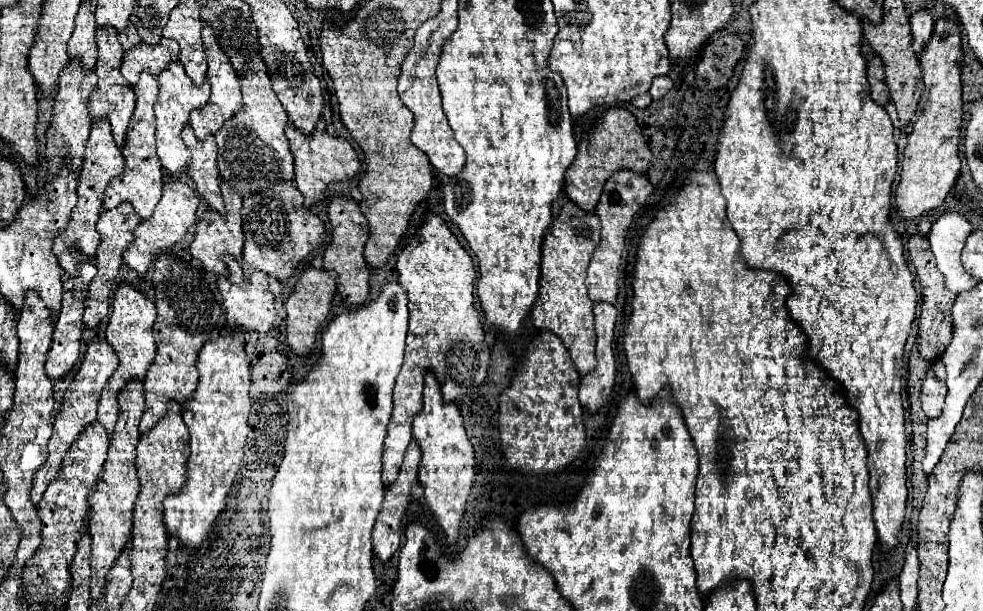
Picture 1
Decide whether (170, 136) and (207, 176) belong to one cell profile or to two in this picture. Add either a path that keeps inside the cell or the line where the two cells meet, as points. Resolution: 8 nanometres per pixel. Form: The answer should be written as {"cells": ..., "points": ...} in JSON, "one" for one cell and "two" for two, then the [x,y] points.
{"cells":"two","points":[[187,174],[187,168],[190,160],[190,150],[186,147],[184,141],[182,141],[180,135],[183,126],[189,124]]}

